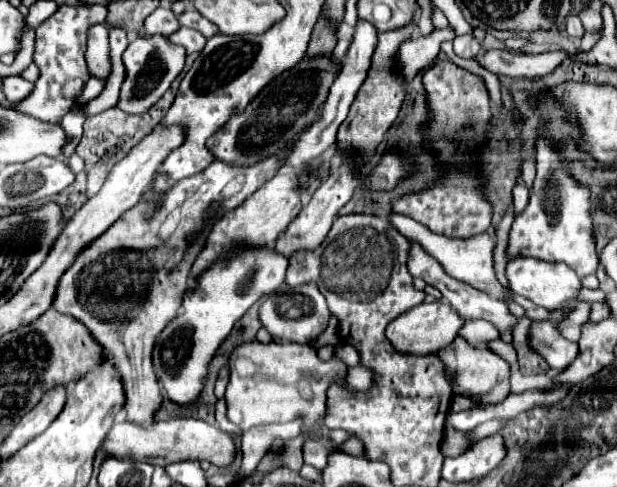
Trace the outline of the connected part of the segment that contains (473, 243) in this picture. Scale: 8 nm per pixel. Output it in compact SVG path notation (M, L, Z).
M391 214L391 224L397 226L397 230L409 238L409 240L417 240L423 250L427 254L431 254L441 266L443 270L451 276L451 278L457 278L465 284L471 284L473 288L479 288L483 290L485 294L505 302L505 304L511 304L513 298L509 294L507 288L501 286L501 282L497 280L495 276L495 268L493 268L493 236L489 232L483 232L483 234L477 234L473 238L465 238L465 240L457 240L457 238L447 238L447 236L439 236L439 234L431 234L425 226L421 226L419 222L407 218L407 216L401 216L401 214Z

